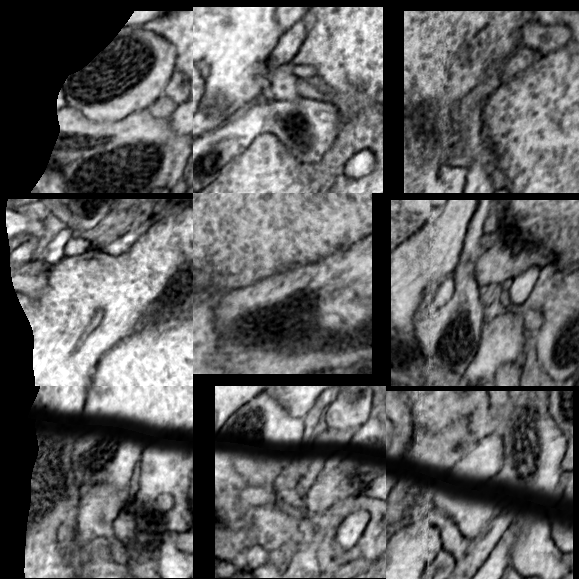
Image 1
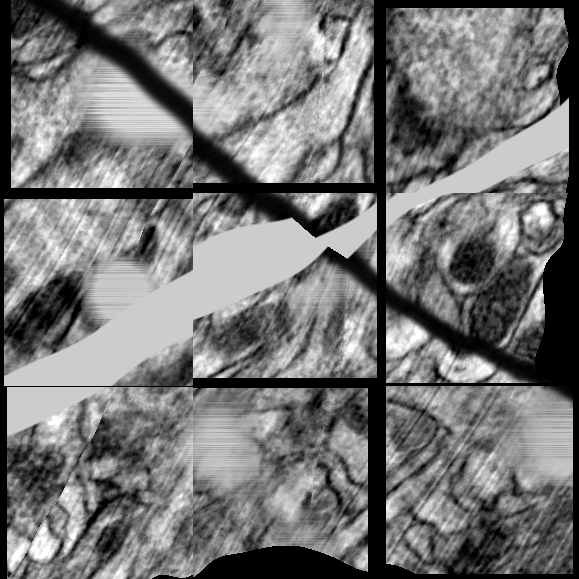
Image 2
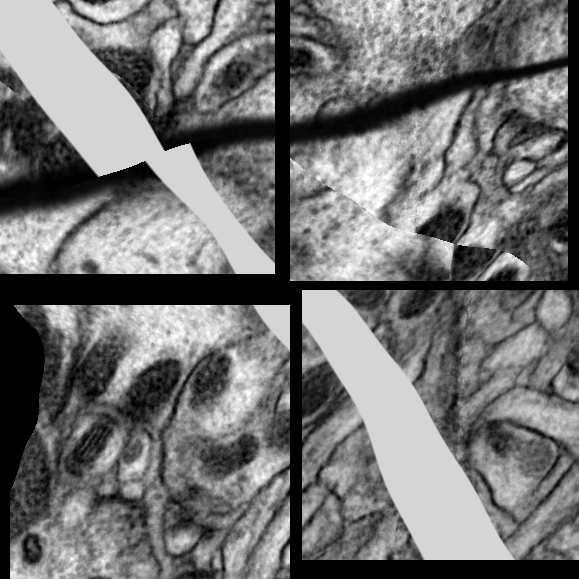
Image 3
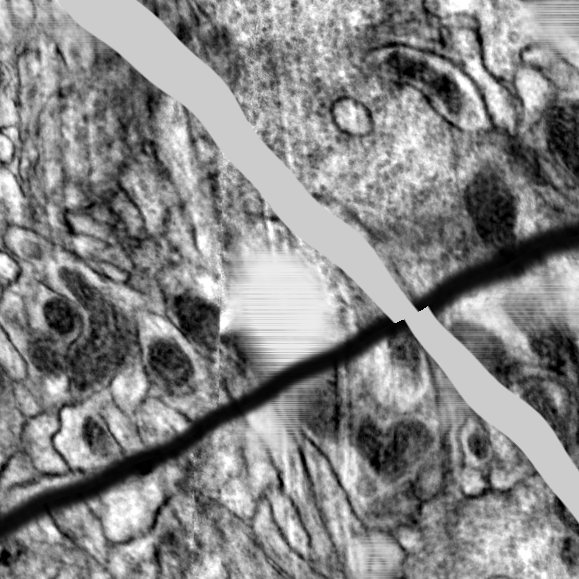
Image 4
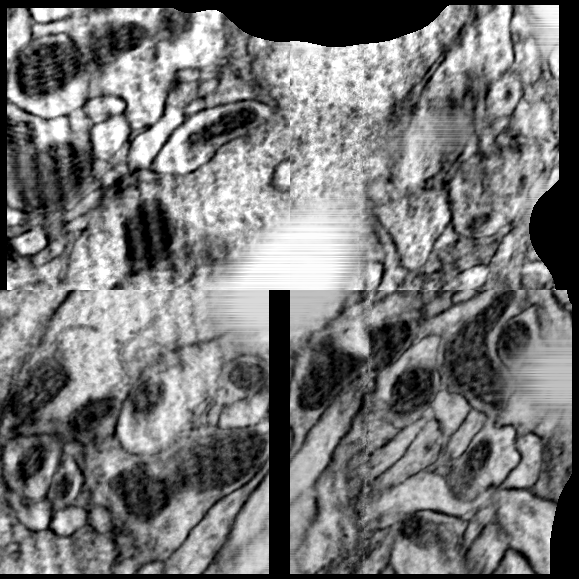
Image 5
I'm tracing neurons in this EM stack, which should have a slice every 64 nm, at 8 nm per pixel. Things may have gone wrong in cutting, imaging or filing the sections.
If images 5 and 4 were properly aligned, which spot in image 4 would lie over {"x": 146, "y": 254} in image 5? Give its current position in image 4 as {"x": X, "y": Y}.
{"x": 492, "y": 228}

